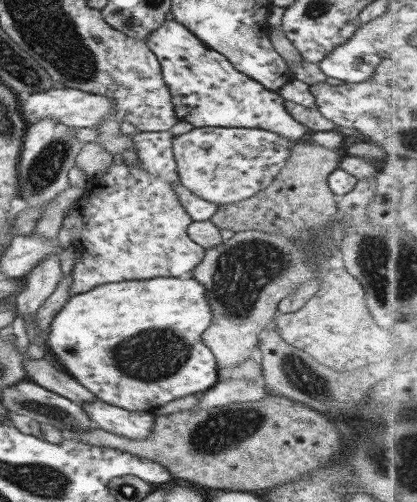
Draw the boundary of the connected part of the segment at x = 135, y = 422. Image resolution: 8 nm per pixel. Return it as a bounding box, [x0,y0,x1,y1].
[81,401,155,439]

